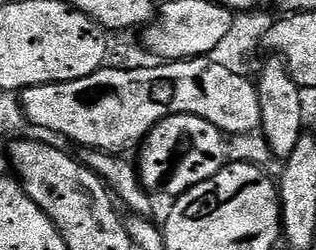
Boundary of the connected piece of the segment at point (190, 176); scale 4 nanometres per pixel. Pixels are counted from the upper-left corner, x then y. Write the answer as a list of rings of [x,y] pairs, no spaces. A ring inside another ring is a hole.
[[[173,114],[154,125],[150,133],[142,139],[138,152],[136,167],[146,190],[155,192],[163,186],[170,196],[177,196],[196,188],[196,184],[204,184],[204,180],[212,180],[216,172],[225,168],[228,161],[228,138],[220,128],[216,128],[216,124],[208,124],[208,120],[200,120],[200,116]]]

